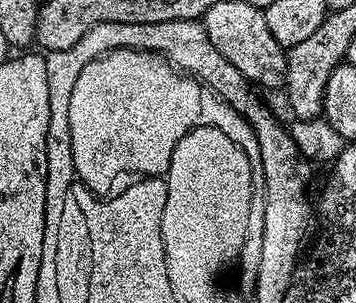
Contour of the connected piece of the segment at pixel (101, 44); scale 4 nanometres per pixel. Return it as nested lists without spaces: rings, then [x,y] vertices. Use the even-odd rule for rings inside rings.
[[[174,20],[173,22],[101,22],[101,26],[93,26],[89,34],[84,34],[74,46],[69,46],[69,50],[57,50],[46,53],[45,74],[49,74],[49,134],[47,135],[47,215],[57,218],[63,209],[64,202],[67,201],[66,191],[68,183],[74,178],[73,155],[68,145],[69,127],[69,94],[73,94],[73,86],[77,83],[77,78],[89,62],[106,57],[106,52],[114,53],[116,50],[142,50],[152,54],[158,54],[164,60],[187,60],[187,52],[195,56],[207,56],[207,48],[199,44],[199,36],[204,36],[207,32],[203,29],[199,20]]]

